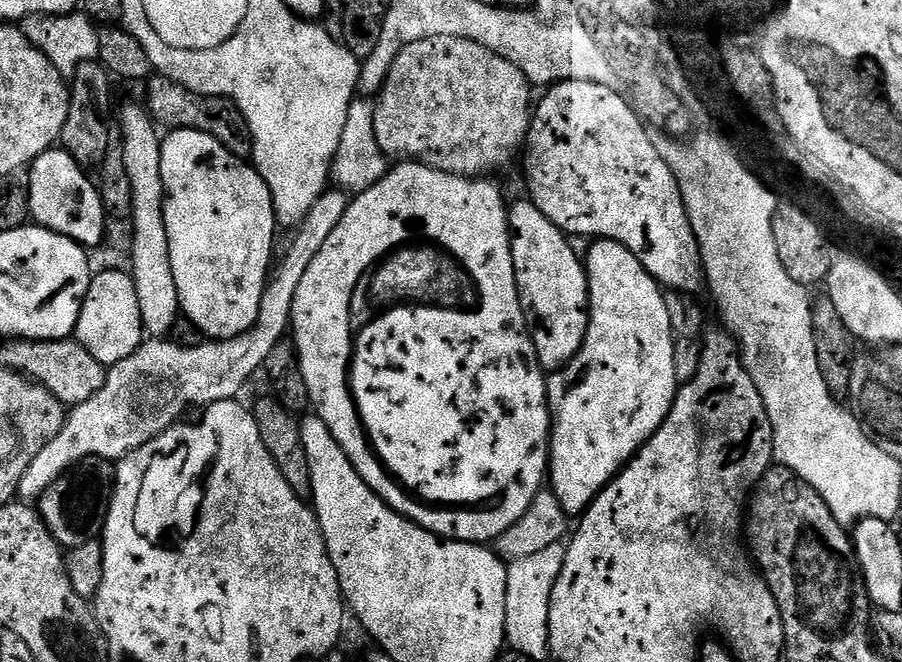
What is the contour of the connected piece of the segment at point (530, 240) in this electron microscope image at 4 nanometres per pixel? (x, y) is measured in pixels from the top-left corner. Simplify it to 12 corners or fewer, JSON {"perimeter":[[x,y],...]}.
{"perimeter":[[531,199],[508,208],[516,289],[540,366],[586,338],[588,273]]}

